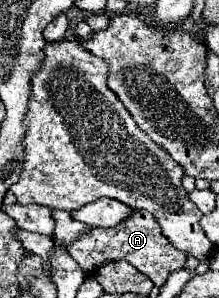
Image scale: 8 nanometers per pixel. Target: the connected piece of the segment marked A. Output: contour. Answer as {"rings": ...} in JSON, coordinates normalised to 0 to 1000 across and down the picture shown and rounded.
{"rings":[[[607,705],[553,752],[507,765],[416,765],[352,792],[333,819],[306,826],[306,846],[324,866],[352,872],[370,906],[388,919],[425,919],[434,899],[461,886],[516,872],[580,872],[598,893],[616,893],[635,913],[680,926],[699,946],[753,946],[763,926],[817,899],[845,893],[854,859],[808,839],[763,799],[744,799],[744,779],[726,772],[726,752],[671,705]]]}

